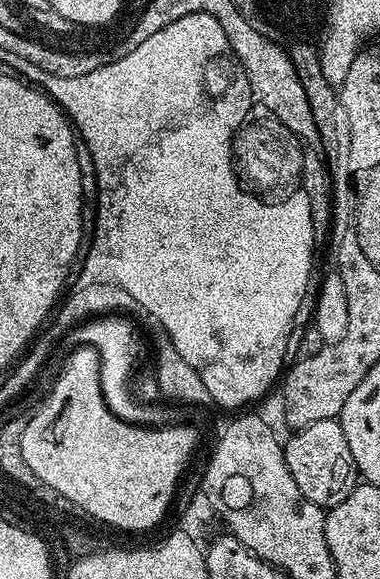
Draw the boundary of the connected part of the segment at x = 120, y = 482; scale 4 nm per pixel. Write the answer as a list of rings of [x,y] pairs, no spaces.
[[[79,346],[74,348],[70,352],[71,356],[68,357],[67,360],[63,363],[63,368],[59,371],[59,376],[55,379],[55,384],[51,387],[51,392],[47,395],[47,400],[44,401],[43,404],[40,405],[39,408],[34,408],[31,420],[29,421],[29,425],[25,426],[25,433],[24,437],[21,438],[21,446],[22,452],[25,455],[25,465],[29,465],[30,469],[33,469],[33,473],[37,475],[39,480],[47,486],[49,489],[56,490],[62,497],[67,497],[69,501],[73,501],[77,505],[81,506],[82,509],[87,511],[89,514],[92,515],[93,518],[99,519],[101,522],[109,522],[110,525],[115,525],[117,527],[140,527],[142,523],[151,523],[153,521],[157,521],[157,516],[159,516],[159,510],[165,506],[167,503],[167,494],[169,494],[170,489],[173,486],[180,485],[181,477],[183,475],[183,470],[187,467],[187,462],[191,459],[191,454],[195,451],[195,442],[198,441],[200,432],[196,430],[194,426],[176,426],[176,427],[154,427],[154,426],[139,426],[136,423],[127,423],[125,420],[119,419],[117,416],[114,415],[109,409],[109,405],[106,404],[105,397],[102,395],[102,387],[101,387],[101,365],[99,364],[99,357],[98,353],[94,350],[91,346]]]

